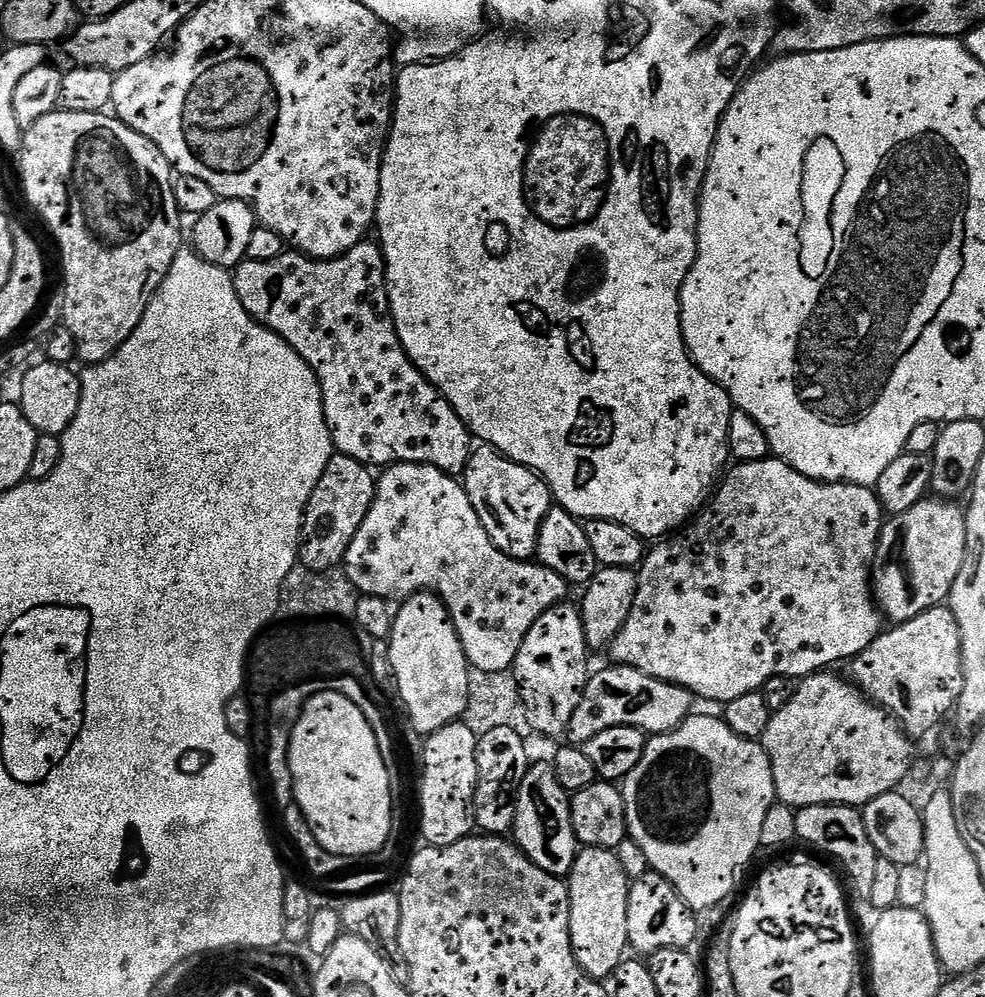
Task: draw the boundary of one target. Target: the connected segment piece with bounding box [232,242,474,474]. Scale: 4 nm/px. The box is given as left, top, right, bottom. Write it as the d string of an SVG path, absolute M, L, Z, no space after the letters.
M362 242L351 248L346 254L334 257L333 260L314 260L311 256L305 256L295 250L285 251L284 255L278 258L270 258L270 262L254 262L245 258L232 272L232 285L244 309L258 323L265 324L271 332L283 338L306 361L310 370L314 370L322 390L326 426L330 430L333 449L339 455L349 456L369 466L429 464L449 474L463 473L464 467L468 465L468 458L474 451L474 437L462 422L462 418L458 418L458 414L452 409L450 402L446 402L444 395L412 365L412 359L406 354L396 333L396 324L392 321L392 311L388 305L388 284L384 280L384 253L380 251L379 243L368 243Z

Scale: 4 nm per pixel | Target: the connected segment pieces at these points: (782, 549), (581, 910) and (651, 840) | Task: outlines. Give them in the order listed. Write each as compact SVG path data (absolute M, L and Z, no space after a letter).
M775 458L746 460L737 463L735 467L729 476L727 473L719 481L706 507L687 527L677 531L667 542L657 543L653 547L657 548L645 555L638 569L640 585L630 610L630 618L626 618L626 626L618 630L610 645L611 659L615 663L637 668L642 670L642 674L650 674L659 680L682 686L693 697L713 700L717 706L729 704L734 698L742 698L742 694L761 691L764 684L775 676L803 678L829 666L836 666L832 664L839 660L851 661L853 656L866 650L866 646L870 646L870 642L874 642L874 638L878 638L882 631L882 613L874 599L870 569L874 564L876 543L886 523L886 513L875 491L863 488L860 484L823 484L821 480L811 480L798 474L798 470L791 468L785 460Z
M581 847L566 877L570 894L570 938L578 966L593 980L607 981L629 951L626 902L629 878L610 848Z
M693 714L672 732L652 736L642 754L642 762L622 781L622 791L628 835L642 846L649 869L662 874L688 907L700 914L731 894L736 875L760 848L766 810L777 803L772 763L763 743L734 734L719 715Z

